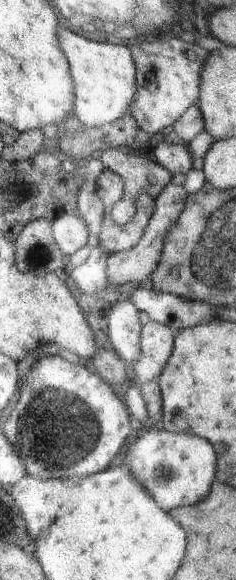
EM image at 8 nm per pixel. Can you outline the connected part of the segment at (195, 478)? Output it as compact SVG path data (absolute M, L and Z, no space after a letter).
M145 425L123 458L123 466L164 512L204 500L214 482L218 457L214 447L198 436Z

